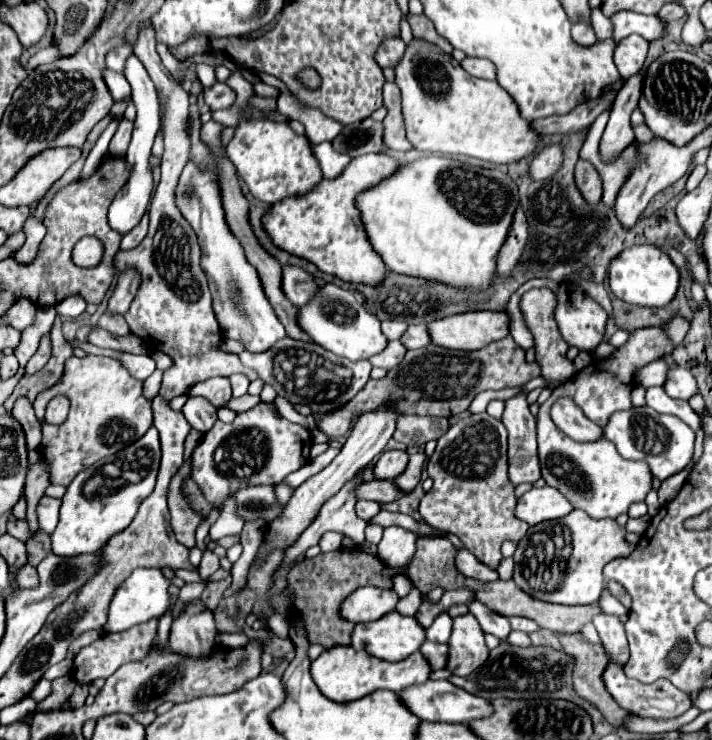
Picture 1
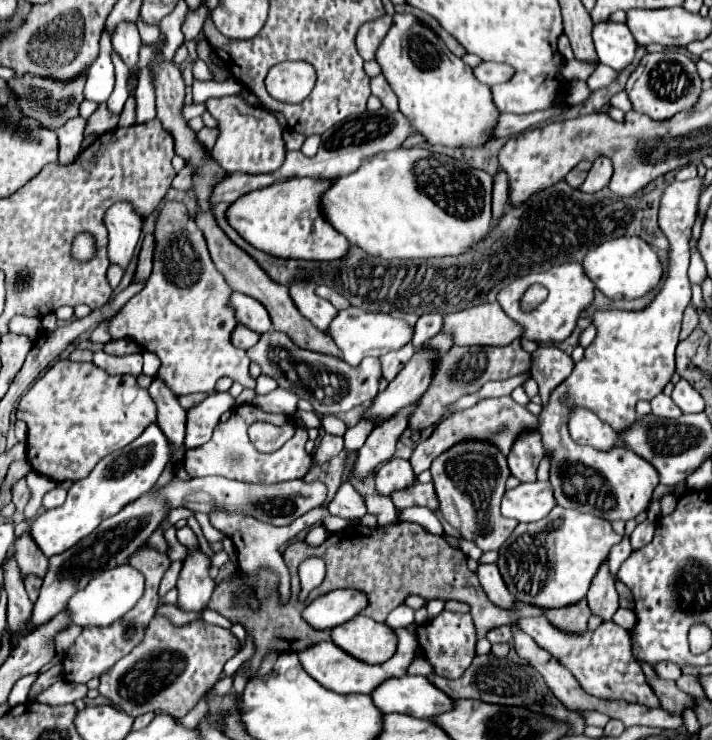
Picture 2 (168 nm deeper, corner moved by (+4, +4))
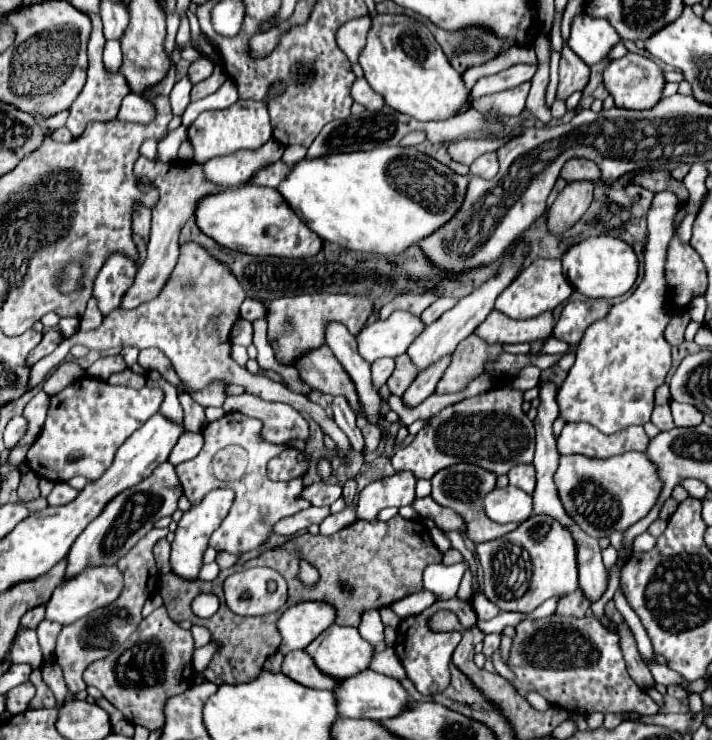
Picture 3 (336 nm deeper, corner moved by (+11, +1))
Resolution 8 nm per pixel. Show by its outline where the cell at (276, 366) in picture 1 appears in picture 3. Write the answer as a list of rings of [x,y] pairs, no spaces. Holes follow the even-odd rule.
[[[378,359],[372,363],[372,387],[378,389],[386,383],[388,375],[392,373],[394,367],[394,359]]]

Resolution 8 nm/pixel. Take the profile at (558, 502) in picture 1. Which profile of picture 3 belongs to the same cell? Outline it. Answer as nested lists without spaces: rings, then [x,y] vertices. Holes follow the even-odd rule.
[[[508,485],[504,489],[496,487],[492,493],[488,493],[484,507],[490,519],[496,523],[524,523],[532,515],[532,503],[532,495]]]

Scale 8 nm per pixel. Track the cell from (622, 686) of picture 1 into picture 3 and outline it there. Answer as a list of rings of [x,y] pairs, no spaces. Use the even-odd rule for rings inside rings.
[[[550,615],[546,619],[526,619],[516,625],[516,637],[512,641],[512,655],[510,655],[510,669],[516,673],[512,685],[518,689],[520,695],[526,691],[538,691],[544,695],[552,705],[560,705],[572,713],[590,715],[590,713],[640,713],[640,715],[654,715],[658,713],[658,705],[650,695],[640,691],[632,677],[626,671],[620,637],[606,629],[596,617],[562,617]]]

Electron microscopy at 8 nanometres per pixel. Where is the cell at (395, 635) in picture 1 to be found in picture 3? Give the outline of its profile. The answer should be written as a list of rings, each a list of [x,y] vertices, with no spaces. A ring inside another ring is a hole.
[[[332,625],[320,633],[306,651],[316,659],[316,667],[332,677],[352,677],[370,667],[374,647],[362,639],[356,627]]]

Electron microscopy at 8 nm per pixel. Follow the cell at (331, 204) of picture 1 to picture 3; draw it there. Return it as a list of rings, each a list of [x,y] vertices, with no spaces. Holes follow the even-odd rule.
[[[236,187],[202,199],[196,209],[196,223],[220,245],[248,255],[312,257],[322,249],[322,239],[296,217],[284,199],[280,199],[280,191],[270,187]]]

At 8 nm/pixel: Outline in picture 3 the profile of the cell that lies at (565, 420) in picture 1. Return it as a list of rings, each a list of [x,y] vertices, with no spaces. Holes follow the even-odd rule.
[[[566,423],[562,435],[558,437],[560,455],[584,453],[588,457],[608,459],[626,451],[644,451],[648,445],[648,435],[640,425],[632,425],[612,435],[600,433],[588,423]]]

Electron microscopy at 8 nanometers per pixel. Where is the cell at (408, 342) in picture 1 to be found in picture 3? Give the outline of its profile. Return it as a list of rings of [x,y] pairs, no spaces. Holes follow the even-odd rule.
[[[438,299],[438,301],[434,301],[428,309],[424,309],[424,313],[420,315],[420,319],[422,319],[422,323],[428,327],[428,325],[434,323],[444,311],[452,309],[454,305],[456,305],[456,299]]]

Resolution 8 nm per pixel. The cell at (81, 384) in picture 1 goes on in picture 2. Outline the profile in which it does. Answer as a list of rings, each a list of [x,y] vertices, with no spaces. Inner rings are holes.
[[[59,360],[51,366],[43,378],[39,378],[27,394],[21,398],[15,414],[19,420],[25,420],[29,426],[27,434],[27,460],[37,474],[43,474],[55,482],[65,480],[81,480],[95,468],[103,456],[125,448],[135,438],[143,434],[143,430],[155,422],[155,402],[149,392],[141,388],[135,376],[111,376],[97,368],[93,362],[77,364],[71,360]]]

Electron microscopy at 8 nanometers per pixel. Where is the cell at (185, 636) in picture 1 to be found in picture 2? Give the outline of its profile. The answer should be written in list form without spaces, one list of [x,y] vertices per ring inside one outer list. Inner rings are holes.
[[[197,548],[197,550],[187,550],[187,556],[183,560],[179,580],[177,580],[177,590],[179,590],[179,606],[185,612],[203,612],[205,604],[209,602],[215,582],[209,576],[209,566],[211,560],[209,556]]]

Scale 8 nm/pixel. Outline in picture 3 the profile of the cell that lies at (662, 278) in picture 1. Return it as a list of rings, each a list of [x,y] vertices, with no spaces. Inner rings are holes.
[[[612,237],[584,239],[582,243],[572,245],[566,251],[562,265],[564,265],[564,275],[568,275],[572,287],[590,299],[622,297],[632,289],[632,285],[638,279],[638,259],[634,249],[622,239],[612,239]]]

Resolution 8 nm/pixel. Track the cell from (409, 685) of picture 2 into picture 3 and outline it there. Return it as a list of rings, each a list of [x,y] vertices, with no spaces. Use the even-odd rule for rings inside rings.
[[[370,669],[362,671],[360,675],[344,679],[340,687],[334,689],[334,693],[340,699],[340,717],[354,717],[354,719],[376,719],[376,721],[390,719],[404,713],[410,703],[410,695],[398,679],[380,675]]]

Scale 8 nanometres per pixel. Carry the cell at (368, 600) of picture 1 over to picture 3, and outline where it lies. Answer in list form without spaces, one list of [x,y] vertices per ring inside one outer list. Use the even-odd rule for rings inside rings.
[[[304,601],[288,607],[278,621],[282,635],[280,653],[306,649],[322,631],[336,621],[336,607],[324,601]]]

